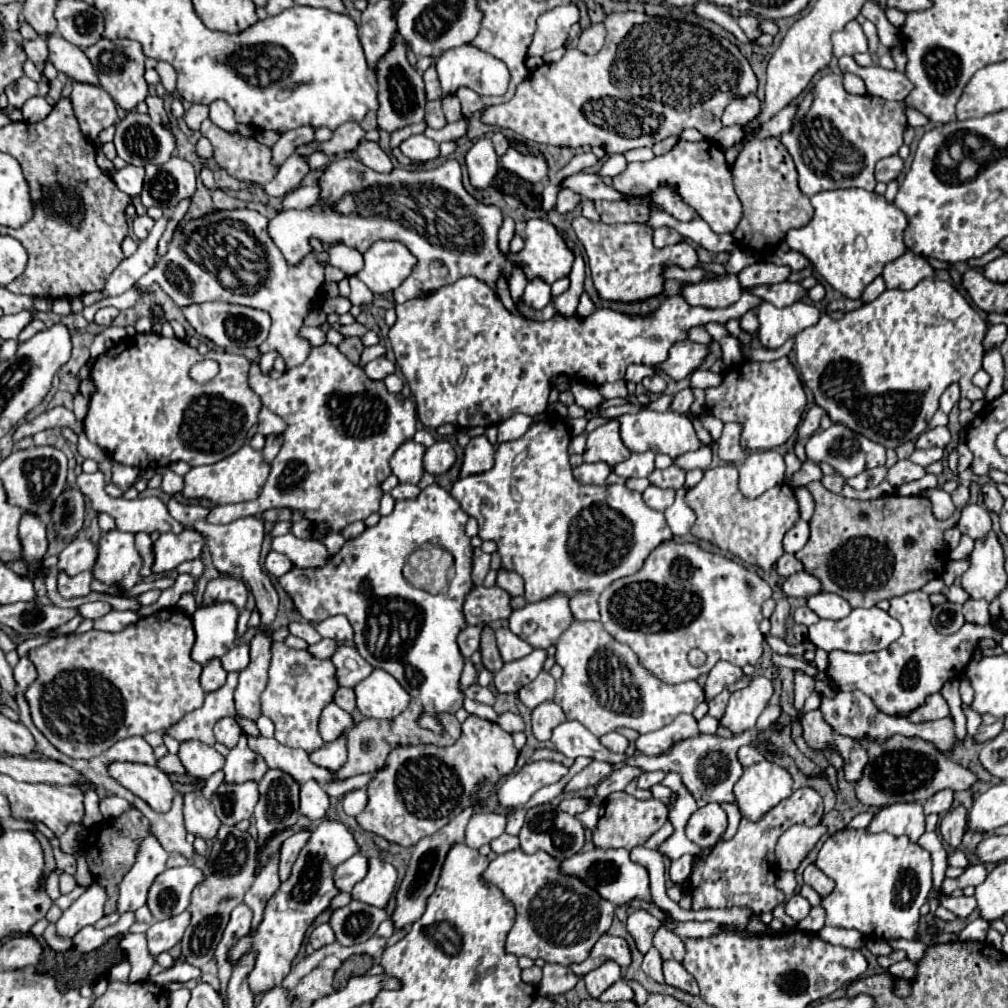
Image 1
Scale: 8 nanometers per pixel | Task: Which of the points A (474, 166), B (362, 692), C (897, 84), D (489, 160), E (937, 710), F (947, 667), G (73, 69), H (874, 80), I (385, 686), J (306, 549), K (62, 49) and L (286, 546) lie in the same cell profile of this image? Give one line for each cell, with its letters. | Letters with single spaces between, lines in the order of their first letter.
A D
B I
C H
E
F
G K
J L

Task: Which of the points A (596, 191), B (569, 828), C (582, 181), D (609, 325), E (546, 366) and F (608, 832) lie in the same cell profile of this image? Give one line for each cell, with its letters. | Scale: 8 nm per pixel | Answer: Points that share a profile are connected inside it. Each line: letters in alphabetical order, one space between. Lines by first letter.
A C
B
D E
F

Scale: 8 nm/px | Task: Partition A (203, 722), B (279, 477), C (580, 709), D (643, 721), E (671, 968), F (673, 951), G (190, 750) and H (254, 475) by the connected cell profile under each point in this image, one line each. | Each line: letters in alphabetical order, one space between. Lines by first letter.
A
B
C D
E
F
G
H

